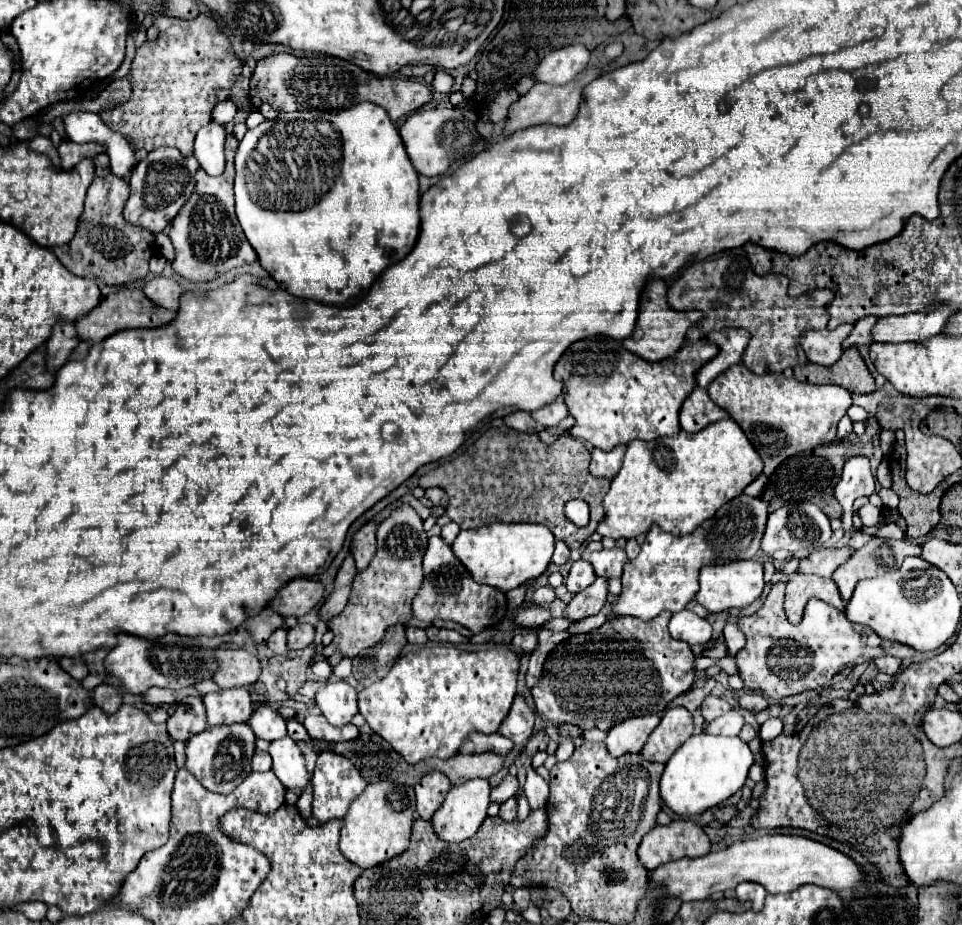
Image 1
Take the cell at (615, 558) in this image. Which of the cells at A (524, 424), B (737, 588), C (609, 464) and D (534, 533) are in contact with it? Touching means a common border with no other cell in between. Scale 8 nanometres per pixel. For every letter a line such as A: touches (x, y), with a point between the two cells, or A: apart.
A: apart
B: apart
C: apart
D: apart

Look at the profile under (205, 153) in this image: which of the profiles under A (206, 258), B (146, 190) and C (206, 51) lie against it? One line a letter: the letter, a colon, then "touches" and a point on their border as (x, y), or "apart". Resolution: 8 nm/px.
A: touches (225, 162)
B: touches (196, 160)
C: touches (195, 136)

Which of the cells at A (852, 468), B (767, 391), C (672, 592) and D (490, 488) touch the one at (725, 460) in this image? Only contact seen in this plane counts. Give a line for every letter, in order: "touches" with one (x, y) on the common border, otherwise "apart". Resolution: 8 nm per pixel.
A: apart
B: touches (749, 440)
C: touches (697, 526)
D: touches (603, 506)

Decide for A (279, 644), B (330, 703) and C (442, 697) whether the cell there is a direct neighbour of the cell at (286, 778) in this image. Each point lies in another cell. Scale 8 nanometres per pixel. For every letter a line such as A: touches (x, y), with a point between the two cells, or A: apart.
A: apart
B: apart
C: apart

